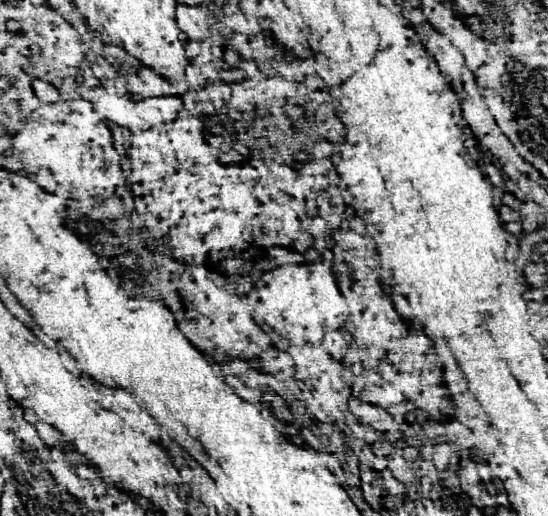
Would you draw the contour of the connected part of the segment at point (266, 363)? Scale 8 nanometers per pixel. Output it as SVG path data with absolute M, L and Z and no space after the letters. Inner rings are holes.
M270 348L260 356L260 364L262 370L266 374L270 374L272 378L280 380L280 382L288 382L296 378L296 364L294 360L288 356L288 352L280 350L280 348Z

